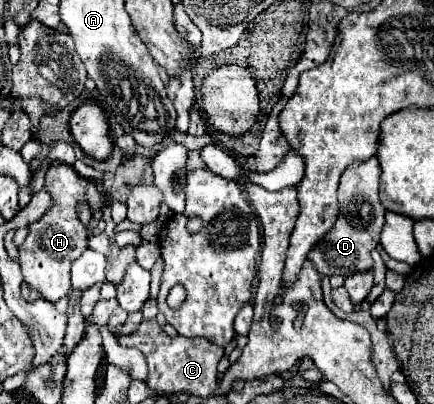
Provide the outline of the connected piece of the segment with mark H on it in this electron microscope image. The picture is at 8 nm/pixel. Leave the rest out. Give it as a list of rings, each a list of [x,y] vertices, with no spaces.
[[[52,164],[46,170],[44,190],[52,198],[52,206],[44,212],[44,216],[28,226],[28,236],[22,246],[18,246],[18,258],[24,282],[42,294],[42,298],[50,302],[58,302],[60,298],[72,292],[70,284],[70,264],[88,248],[88,232],[78,220],[78,202],[88,202],[86,198],[88,180],[74,172],[72,166]]]

